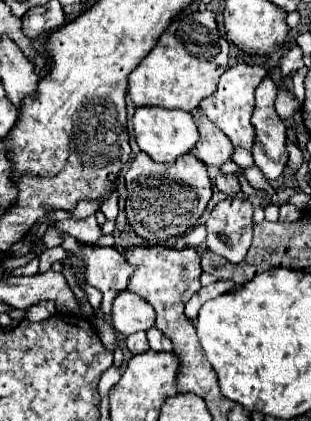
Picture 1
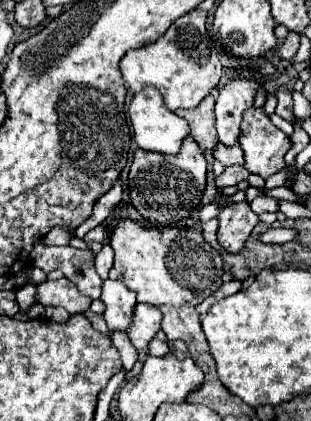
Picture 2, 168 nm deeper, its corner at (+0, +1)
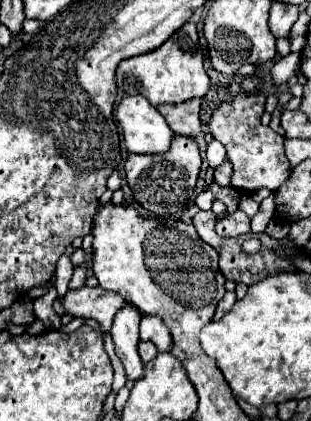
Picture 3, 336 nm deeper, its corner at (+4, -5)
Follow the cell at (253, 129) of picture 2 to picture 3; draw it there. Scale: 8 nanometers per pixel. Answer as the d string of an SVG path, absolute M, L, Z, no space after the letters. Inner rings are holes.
M238 93L232 99L224 101L210 119L212 135L224 143L228 159L234 167L232 173L232 187L240 191L256 191L266 187L276 191L288 177L290 177L290 163L284 153L284 137L274 133L270 127L260 123L264 113L264 97L262 95L244 95Z

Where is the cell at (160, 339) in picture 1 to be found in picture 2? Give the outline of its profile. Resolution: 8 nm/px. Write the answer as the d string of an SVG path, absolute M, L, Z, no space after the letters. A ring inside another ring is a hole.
M158 331L156 337L150 341L150 355L156 355L156 357L162 357L166 355L170 349L168 349L168 343L166 343L166 335L164 331Z

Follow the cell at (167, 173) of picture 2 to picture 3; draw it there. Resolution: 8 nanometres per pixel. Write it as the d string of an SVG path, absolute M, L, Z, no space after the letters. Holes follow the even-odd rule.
M180 135L174 137L170 151L164 155L128 155L126 159L126 179L134 193L134 201L152 215L180 215L186 211L188 201L194 195L196 179L200 173L200 151L194 139L184 139Z

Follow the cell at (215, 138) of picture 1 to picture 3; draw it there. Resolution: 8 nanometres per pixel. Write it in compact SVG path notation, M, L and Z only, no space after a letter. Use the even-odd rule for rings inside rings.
M190 99L188 103L180 103L180 105L158 107L158 111L168 119L170 127L174 127L178 135L196 139L202 133L200 105L202 105L200 99Z

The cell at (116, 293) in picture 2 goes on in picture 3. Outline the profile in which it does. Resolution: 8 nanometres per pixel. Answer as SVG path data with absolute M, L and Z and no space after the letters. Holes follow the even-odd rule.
M126 303L124 309L120 309L116 313L112 327L110 327L110 335L112 335L112 341L116 345L116 355L124 363L128 379L134 379L134 381L140 379L142 367L144 367L144 363L138 355L140 319L142 319L142 313L134 305Z

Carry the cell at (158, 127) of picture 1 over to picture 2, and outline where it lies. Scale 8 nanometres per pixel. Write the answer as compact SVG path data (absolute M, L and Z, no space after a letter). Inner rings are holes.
M148 87L148 89L142 89L140 93L136 93L132 103L130 103L128 113L130 113L132 129L134 129L134 141L138 143L140 149L146 149L146 151L158 151L164 155L174 155L180 151L184 137L188 137L188 133L190 133L186 119L178 117L174 111L170 111L164 105L164 99L160 97L158 89Z

